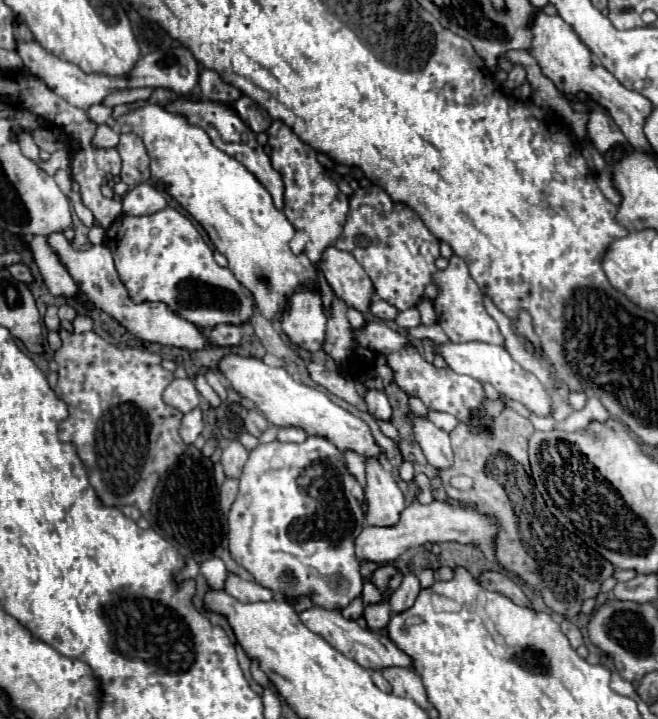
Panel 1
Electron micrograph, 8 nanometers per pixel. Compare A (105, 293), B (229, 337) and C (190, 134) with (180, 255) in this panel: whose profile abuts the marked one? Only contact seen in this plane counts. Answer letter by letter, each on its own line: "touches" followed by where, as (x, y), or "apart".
A: touches (148, 300)
B: touches (224, 323)
C: touches (241, 285)

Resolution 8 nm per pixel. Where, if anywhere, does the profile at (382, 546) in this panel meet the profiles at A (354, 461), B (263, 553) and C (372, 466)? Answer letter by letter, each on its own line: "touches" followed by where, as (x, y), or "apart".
A: apart
B: touches (354, 546)
C: touches (389, 525)

